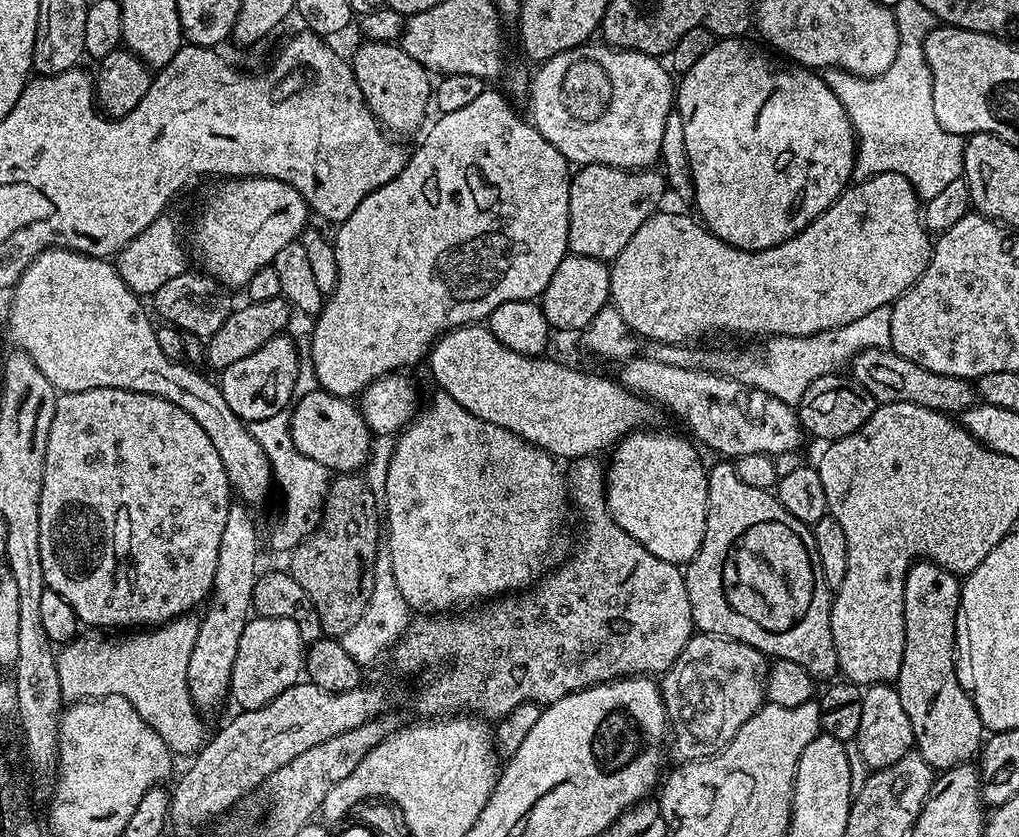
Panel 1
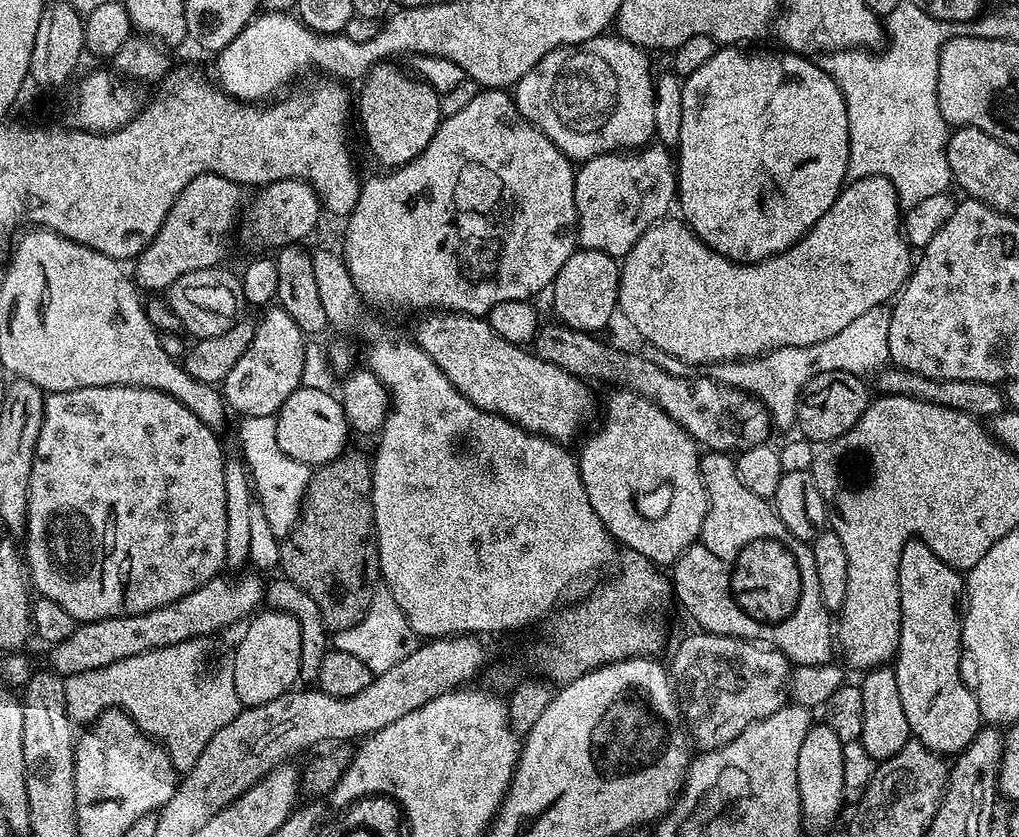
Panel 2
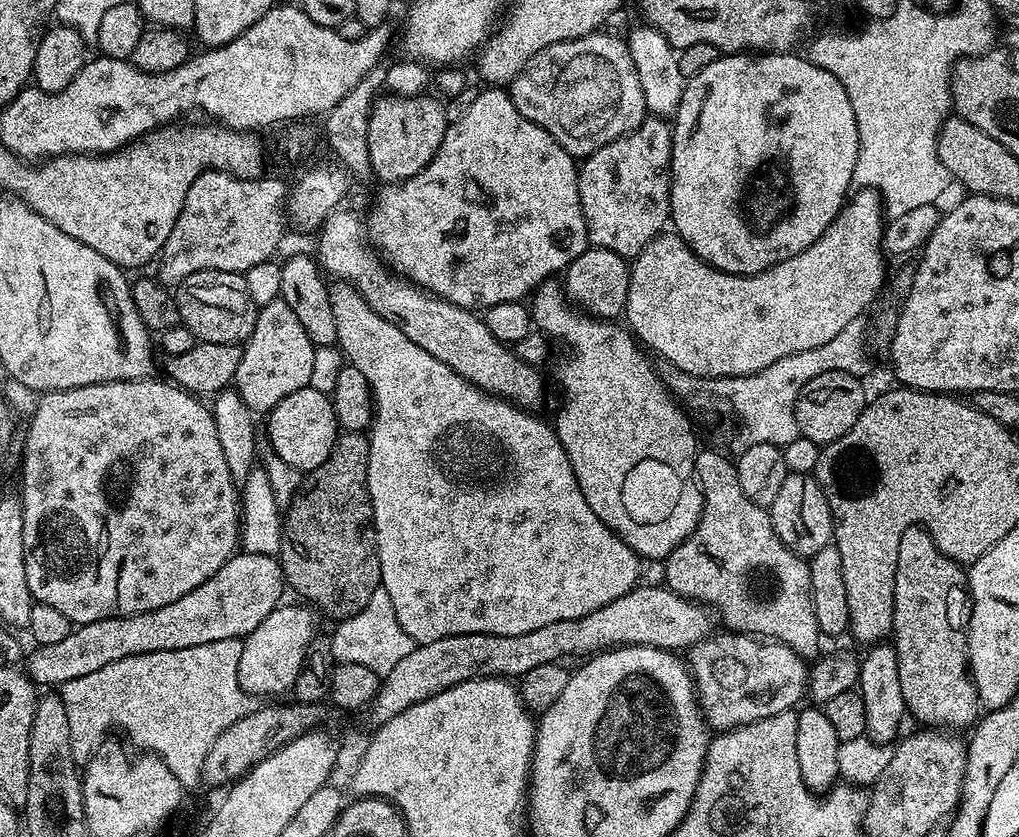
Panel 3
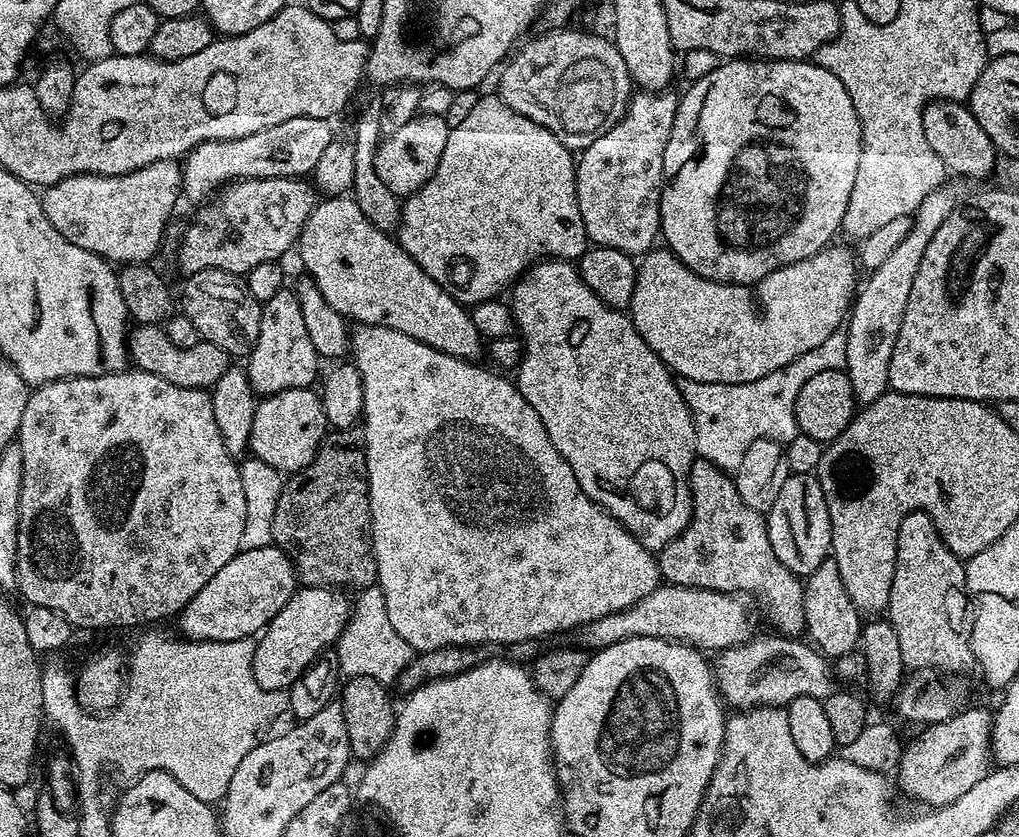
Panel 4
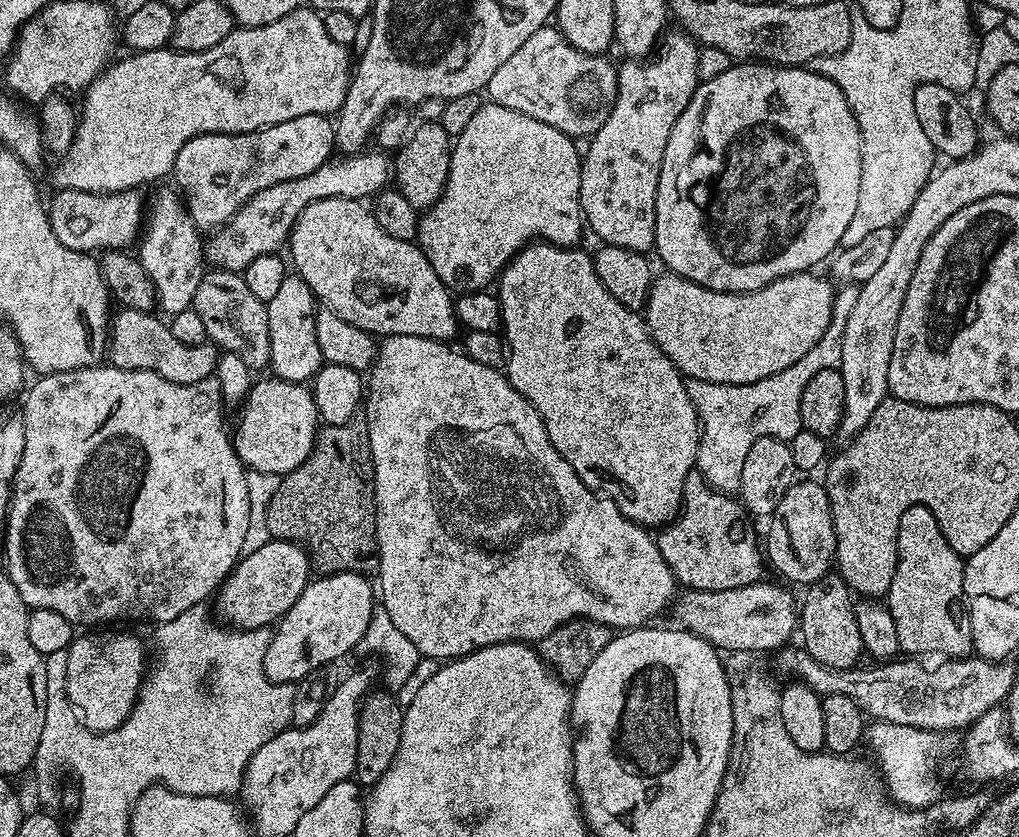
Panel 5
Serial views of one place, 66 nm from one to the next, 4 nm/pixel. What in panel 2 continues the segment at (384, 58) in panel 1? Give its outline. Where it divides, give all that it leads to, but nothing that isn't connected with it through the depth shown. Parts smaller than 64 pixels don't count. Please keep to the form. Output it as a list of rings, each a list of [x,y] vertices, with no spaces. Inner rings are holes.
[[[379,62],[369,69],[367,76],[362,81],[364,89],[360,92],[360,124],[364,127],[364,136],[368,139],[368,148],[380,164],[385,164],[385,169],[395,170],[404,164],[409,164],[418,158],[438,130],[441,122],[440,98],[441,93],[435,92],[428,84],[415,80],[412,76],[404,76],[400,68],[395,68],[395,63]]]

